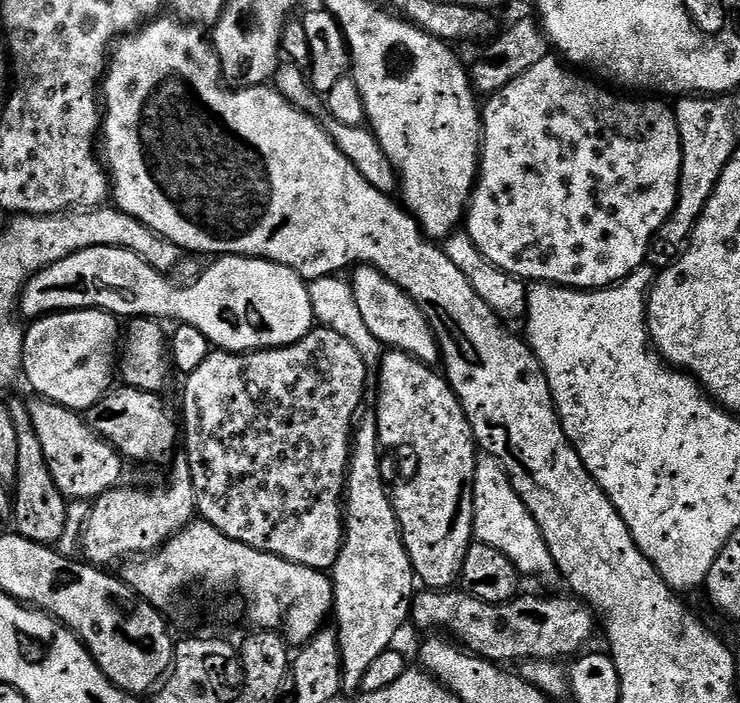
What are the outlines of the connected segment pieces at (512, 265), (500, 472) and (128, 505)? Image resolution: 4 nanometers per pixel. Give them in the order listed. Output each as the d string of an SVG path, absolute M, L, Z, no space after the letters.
M545 58L542 62L534 62L534 66L526 70L526 74L518 74L514 82L487 97L488 104L486 100L482 108L480 170L466 209L466 231L474 246L482 250L487 260L494 262L494 266L506 270L512 276L517 276L519 280L558 284L561 288L577 290L610 288L626 279L630 273L638 270L638 266L647 261L648 247L652 245L654 234L662 226L662 222L670 218L676 205L682 170L682 146L676 125L676 113L669 105L667 108L663 104L665 101L660 98L627 100L624 96L615 96L610 89L587 80L592 78L573 70L567 63L552 59Z
M487 454L481 455L476 461L476 473L473 478L473 530L477 541L483 542L486 546L494 546L494 550L502 550L506 558L515 566L517 572L528 576L544 576L553 571L554 565L550 558L550 550L522 498L514 490L514 486L508 480L508 473L496 463L494 457Z
M184 454L177 455L171 464L172 485L169 488L156 488L153 492L147 492L144 488L117 486L91 501L88 521L80 535L82 556L87 563L112 566L108 564L119 565L129 558L151 554L197 519L196 491L188 457Z

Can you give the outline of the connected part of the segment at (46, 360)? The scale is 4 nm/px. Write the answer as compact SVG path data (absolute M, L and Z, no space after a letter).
M80 308L77 312L57 312L51 316L42 316L39 320L31 321L27 325L24 334L24 363L22 365L23 379L28 379L28 384L33 388L37 397L51 400L53 404L60 404L63 408L71 408L74 412L81 414L87 413L88 409L93 408L103 396L108 395L113 387L112 376L114 380L114 369L118 364L118 345L122 340L122 324L111 312L103 312L97 308Z

